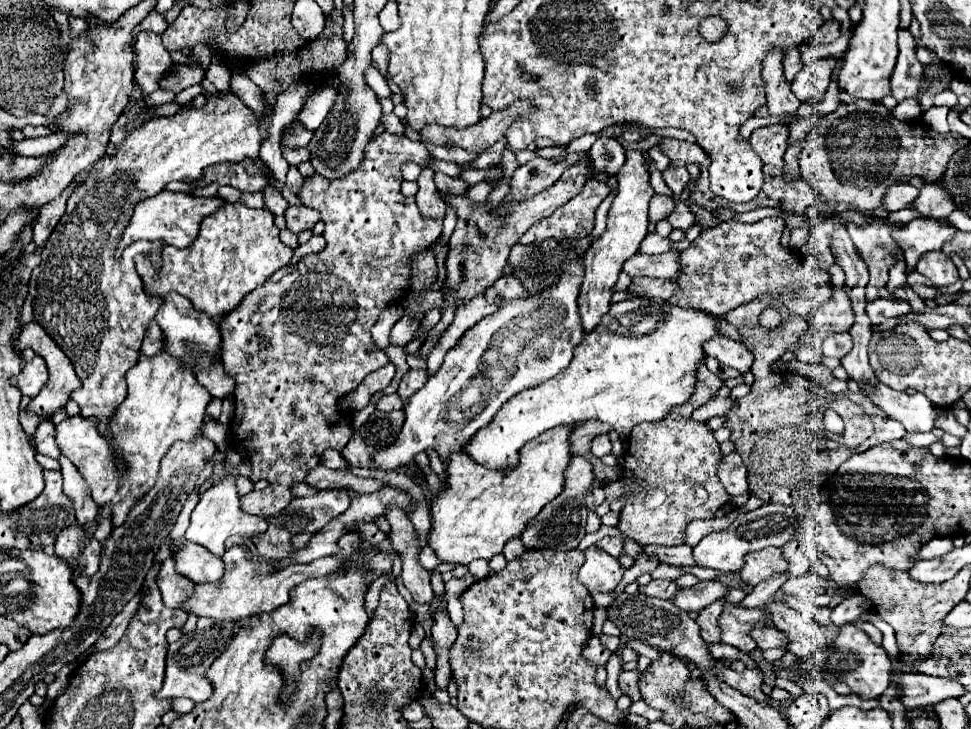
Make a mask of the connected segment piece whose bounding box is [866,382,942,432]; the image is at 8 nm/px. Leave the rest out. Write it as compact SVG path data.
M876 382L876 390L866 392L866 396L890 418L898 420L906 432L932 432L936 418L942 412L942 408L934 406L924 394L916 392L914 396L908 396L906 392L896 392L882 382Z

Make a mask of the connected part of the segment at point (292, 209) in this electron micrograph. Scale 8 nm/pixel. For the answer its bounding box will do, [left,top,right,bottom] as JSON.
[284,206,320,234]

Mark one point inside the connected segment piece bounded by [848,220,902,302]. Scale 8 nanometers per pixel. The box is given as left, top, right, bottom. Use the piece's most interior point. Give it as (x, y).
(878, 249)

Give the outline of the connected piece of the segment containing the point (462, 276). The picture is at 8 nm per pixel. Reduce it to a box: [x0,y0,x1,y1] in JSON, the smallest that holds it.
[442,164,588,308]

